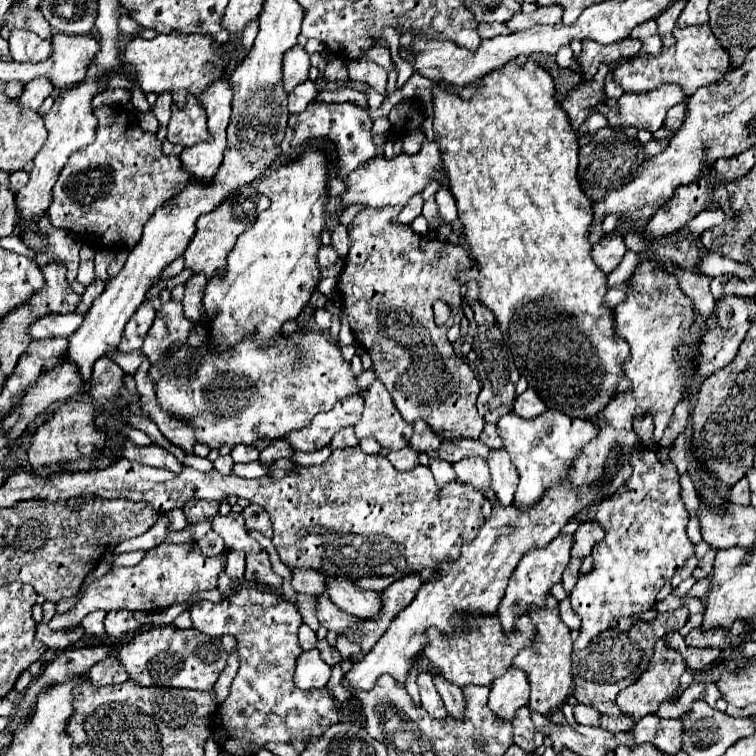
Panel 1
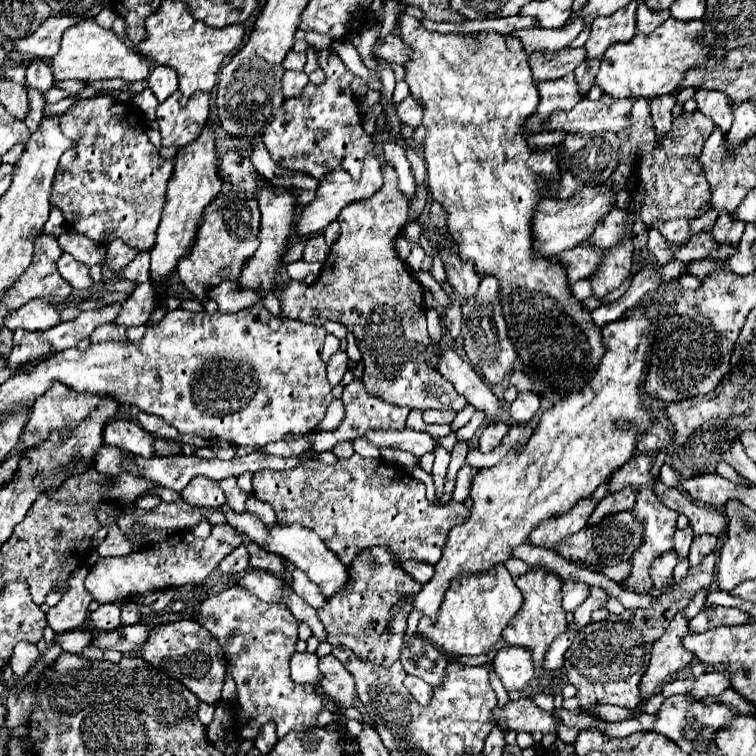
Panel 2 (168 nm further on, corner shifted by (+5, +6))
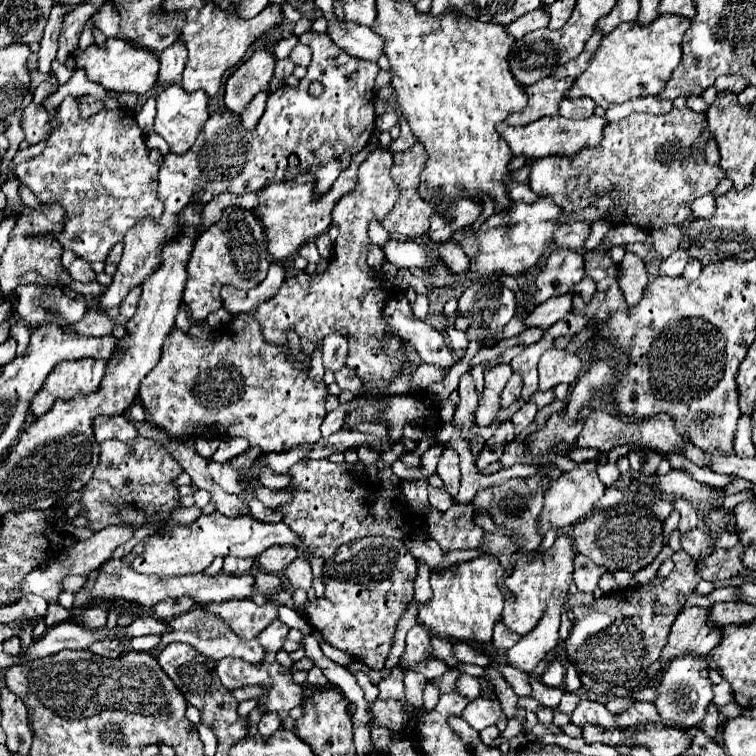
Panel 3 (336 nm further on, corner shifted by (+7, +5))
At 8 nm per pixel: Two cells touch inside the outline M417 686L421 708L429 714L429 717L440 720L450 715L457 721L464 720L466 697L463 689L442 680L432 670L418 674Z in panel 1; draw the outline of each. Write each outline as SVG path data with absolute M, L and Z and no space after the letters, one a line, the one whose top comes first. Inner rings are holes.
M432 670L418 674L417 686L421 698L421 708L424 709L431 718L438 720L445 718L447 711L445 710L444 701L440 693L438 693L436 685L434 685Z
M433 672L433 679L436 690L438 690L438 693L440 693L440 696L444 701L447 715L450 715L451 718L454 718L457 721L464 720L466 697L464 696L463 689L452 685L452 683L448 681L442 680L435 672Z

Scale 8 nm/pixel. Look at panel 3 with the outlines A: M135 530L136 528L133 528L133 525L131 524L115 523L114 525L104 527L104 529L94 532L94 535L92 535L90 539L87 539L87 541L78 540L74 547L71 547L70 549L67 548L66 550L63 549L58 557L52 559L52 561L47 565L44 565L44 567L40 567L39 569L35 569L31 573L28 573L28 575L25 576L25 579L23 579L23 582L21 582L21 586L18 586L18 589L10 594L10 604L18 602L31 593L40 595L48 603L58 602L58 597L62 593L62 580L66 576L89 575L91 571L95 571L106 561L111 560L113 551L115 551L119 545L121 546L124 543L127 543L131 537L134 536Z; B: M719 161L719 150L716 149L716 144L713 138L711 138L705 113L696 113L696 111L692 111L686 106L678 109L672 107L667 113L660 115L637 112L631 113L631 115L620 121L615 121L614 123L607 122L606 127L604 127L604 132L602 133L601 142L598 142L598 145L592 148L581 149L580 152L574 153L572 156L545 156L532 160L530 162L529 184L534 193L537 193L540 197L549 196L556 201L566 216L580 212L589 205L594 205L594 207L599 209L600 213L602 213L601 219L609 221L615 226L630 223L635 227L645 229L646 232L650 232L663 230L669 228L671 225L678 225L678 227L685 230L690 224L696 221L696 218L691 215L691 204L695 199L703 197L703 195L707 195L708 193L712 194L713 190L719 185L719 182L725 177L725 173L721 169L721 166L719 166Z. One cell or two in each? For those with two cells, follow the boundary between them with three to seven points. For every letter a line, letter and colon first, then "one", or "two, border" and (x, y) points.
A: one
B: one

